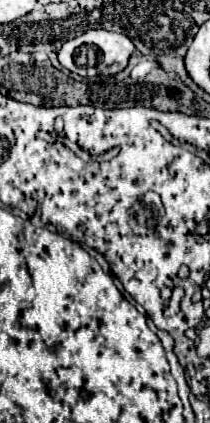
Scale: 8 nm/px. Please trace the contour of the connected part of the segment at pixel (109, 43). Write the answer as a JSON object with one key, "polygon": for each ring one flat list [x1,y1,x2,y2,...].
{"polygon":[[87,30,85,34,63,44,63,48,59,50,59,62,63,68,79,76,113,76,125,70,133,50,135,46,125,34,117,34,109,30]]}

